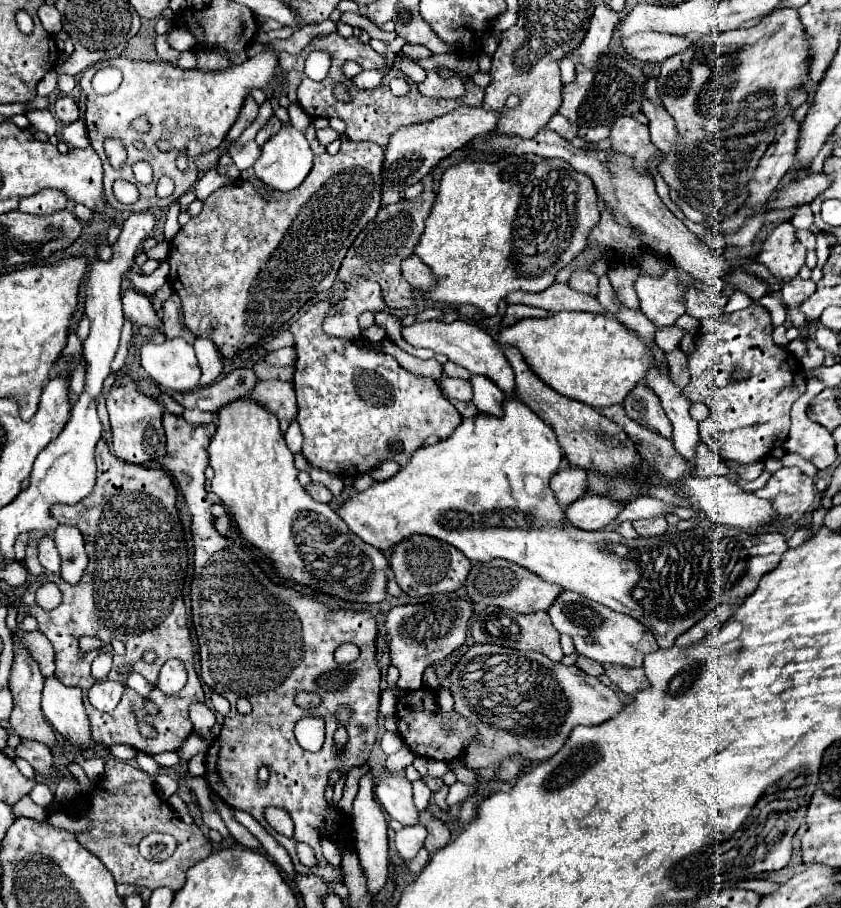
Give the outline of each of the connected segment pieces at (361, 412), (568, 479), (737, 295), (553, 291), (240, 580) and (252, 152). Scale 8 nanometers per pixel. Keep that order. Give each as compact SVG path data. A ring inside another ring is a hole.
M330 301L314 303L296 323L290 325L290 333L296 339L296 373L294 389L298 397L298 425L304 435L302 455L312 467L328 471L336 477L360 477L384 461L396 461L406 467L414 451L428 439L446 439L460 425L462 415L442 395L438 383L428 377L416 377L408 373L392 355L374 351L358 339L330 337L322 331L322 321L330 313Z
M580 467L558 471L550 479L550 489L562 507L570 505L580 495L584 495L584 485L586 485L586 471Z
M735 290L730 296L726 306L722 310L719 310L719 314L728 314L740 309L744 309L751 303L752 300L744 292Z
M554 283L542 293L524 293L514 291L506 295L506 303L524 303L532 307L542 307L546 311L558 313L558 311L592 311L592 313L604 313L600 303L584 293L578 293L570 289L568 285Z
M164 413L162 417L164 431L166 431L166 455L158 463L162 469L172 475L178 491L184 495L186 505L190 509L192 517L192 539L194 539L194 581L192 581L192 623L196 631L196 639L200 645L200 675L202 681L214 691L226 697L232 705L230 713L224 717L222 731L218 739L212 741L208 753L206 753L206 781L210 783L210 789L226 801L230 807L242 809L250 813L292 857L292 863L298 873L314 873L324 877L328 883L334 879L342 881L342 871L336 871L328 861L322 857L320 851L320 839L322 833L330 833L328 837L336 841L346 841L350 839L350 821L346 815L338 815L336 809L324 799L324 789L328 785L328 773L332 769L338 769L346 773L354 765L362 765L370 749L376 741L376 717L378 717L378 705L380 705L380 679L382 673L376 665L376 649L374 649L374 639L376 639L376 621L370 611L366 609L344 609L336 605L326 605L314 599L312 595L300 593L294 587L274 583L260 567L256 561L252 561L242 547L238 547L234 541L228 537L220 535L214 527L214 515L210 513L212 501L206 497L208 491L204 487L204 469L208 465L208 437L212 435L212 429L216 427L214 423L210 425L190 425L184 421L184 417L176 417L172 413ZM352 641L360 647L360 657L352 663L340 665L334 661L334 651L338 645ZM300 691L306 693L316 693L322 697L322 703L314 709L302 709L296 705L296 695ZM244 697L252 703L252 713L242 715L236 709L236 701ZM338 705L348 705L352 709L352 719L346 725L348 731L348 743L342 753L336 753L334 745L334 733L338 729L338 723L334 721L334 711ZM304 715L318 715L326 719L326 741L318 753L308 753L300 749L300 745L294 739L294 725L300 717ZM266 765L270 769L270 779L264 787L256 783L256 773L258 767ZM266 807L280 807L288 811L288 815L294 821L294 839L286 839L284 835L276 833L270 823L264 819L264 809ZM340 819L342 825L348 829L330 829L330 821ZM302 841L308 843L316 855L316 865L314 867L304 867L298 861L294 843Z
M248 143L248 145L240 147L240 149L236 149L234 145L230 145L228 151L230 151L232 161L238 167L238 171L246 171L248 167L252 167L256 155L260 155L260 147L256 143Z

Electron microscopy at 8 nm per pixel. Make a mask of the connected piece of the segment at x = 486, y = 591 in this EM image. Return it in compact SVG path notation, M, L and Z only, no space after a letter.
M492 559L488 563L476 563L472 565L468 579L466 579L468 595L474 603L494 605L502 609L510 609L516 613L534 613L534 611L548 611L552 603L558 599L558 595L564 591L564 587L548 583L540 579L536 573L506 561L506 559Z

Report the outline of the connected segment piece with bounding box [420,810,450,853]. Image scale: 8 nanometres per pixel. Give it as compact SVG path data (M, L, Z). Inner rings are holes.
M423 810L420 812L420 821L422 821L422 823L426 825L426 829L428 829L428 837L426 837L424 847L426 847L430 853L434 853L434 851L438 851L440 847L446 847L446 845L450 843L450 831L448 831L448 827L446 827L440 819L432 817L432 814Z

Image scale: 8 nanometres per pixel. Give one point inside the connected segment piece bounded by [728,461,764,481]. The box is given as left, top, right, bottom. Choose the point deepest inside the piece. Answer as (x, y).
(750, 472)

